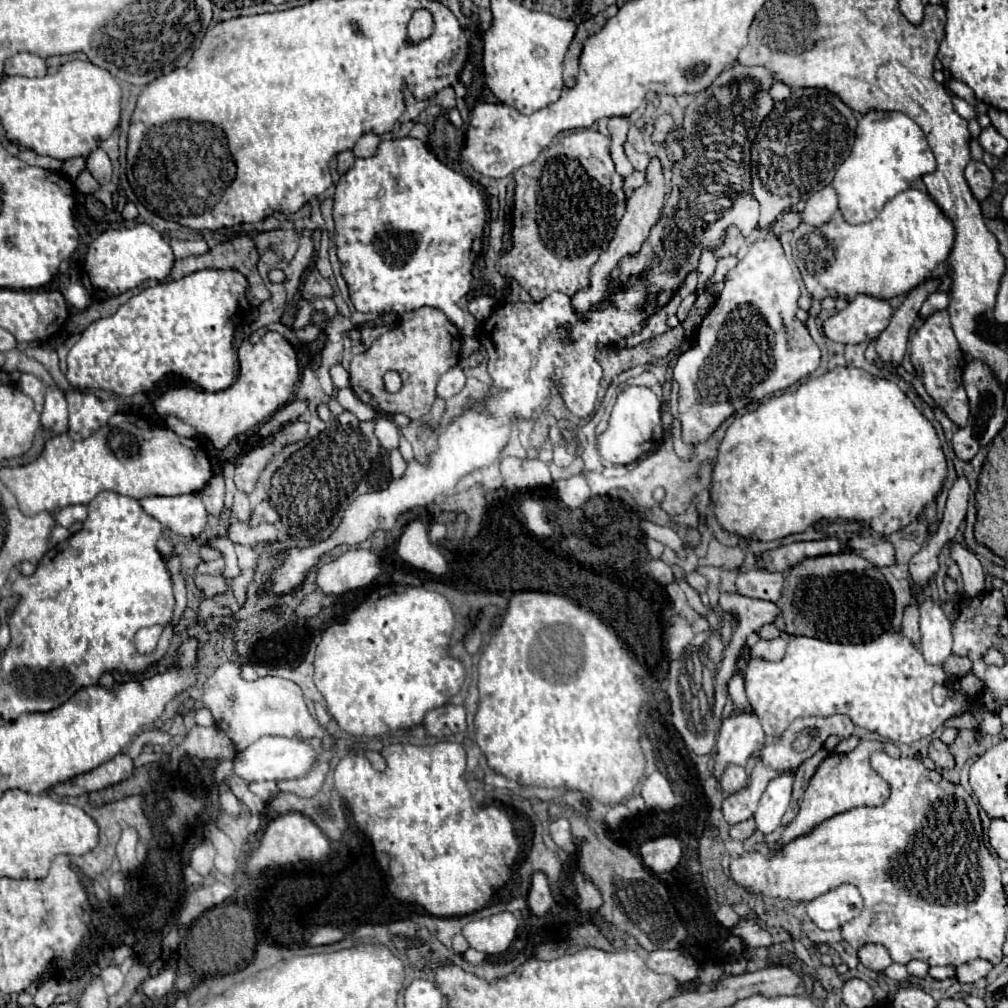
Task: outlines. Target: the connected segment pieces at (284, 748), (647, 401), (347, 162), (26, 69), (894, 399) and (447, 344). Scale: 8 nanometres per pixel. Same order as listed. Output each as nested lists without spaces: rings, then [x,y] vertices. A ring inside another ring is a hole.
[[[261,737],[247,749],[239,751],[233,759],[233,773],[245,779],[247,783],[253,781],[283,781],[283,779],[299,779],[309,773],[311,765],[317,761],[317,749],[309,743],[299,739],[287,737]]]
[[[627,387],[619,393],[617,403],[611,411],[609,427],[597,437],[597,453],[615,465],[629,465],[641,455],[657,449],[663,441],[663,423],[661,423],[661,401],[647,387]]]
[[[345,151],[345,153],[339,153],[337,155],[337,171],[343,175],[347,173],[351,167],[353,167],[353,161],[355,161],[355,155],[351,151]]]
[[[17,53],[15,57],[7,59],[5,73],[23,75],[23,77],[43,77],[47,75],[47,65],[45,65],[45,59],[33,53]]]
[[[857,367],[829,369],[827,373],[801,383],[799,389],[793,393],[783,393],[779,397],[771,397],[769,401],[761,403],[759,409],[737,417],[729,425],[727,433],[729,433],[729,437],[723,437],[723,441],[719,445],[717,461],[713,466],[711,501],[713,501],[713,511],[715,511],[721,527],[727,529],[729,533],[737,533],[741,537],[773,541],[773,539],[787,537],[791,533],[801,533],[821,519],[863,521],[863,523],[869,523],[871,529],[877,531],[879,535],[891,535],[891,533],[903,529],[905,525],[909,525],[911,519],[915,519],[931,501],[937,499],[939,491],[943,489],[945,477],[947,477],[947,459],[943,455],[941,441],[937,437],[933,423],[913,405],[913,401],[893,381],[875,377],[869,371],[863,371]]]
[[[433,307],[409,311],[401,317],[401,323],[397,327],[381,333],[367,351],[357,353],[351,359],[351,389],[363,403],[371,405],[375,411],[405,413],[409,419],[419,419],[429,413],[435,401],[435,387],[439,377],[453,365],[457,365],[459,347],[461,335],[457,327],[445,317],[445,313]],[[451,333],[457,333],[457,347]],[[387,371],[397,371],[401,375],[403,387],[399,389],[399,393],[385,391],[383,375]]]

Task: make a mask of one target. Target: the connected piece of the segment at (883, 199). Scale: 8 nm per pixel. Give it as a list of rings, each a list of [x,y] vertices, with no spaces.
[[[871,109],[857,119],[853,151],[837,169],[831,185],[837,191],[841,215],[845,221],[857,225],[877,217],[891,197],[909,189],[915,179],[933,173],[933,169],[935,157],[927,145],[925,133],[911,117],[897,111]]]

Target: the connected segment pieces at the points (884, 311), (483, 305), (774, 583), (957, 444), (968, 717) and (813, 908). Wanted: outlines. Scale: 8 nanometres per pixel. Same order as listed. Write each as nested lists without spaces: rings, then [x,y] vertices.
[[[857,295],[849,305],[825,321],[825,335],[839,343],[873,341],[889,325],[893,307],[885,299]]]
[[[479,295],[479,297],[473,297],[473,299],[469,301],[469,313],[471,313],[479,323],[485,321],[485,319],[491,315],[493,309],[495,309],[495,299],[489,297],[489,295]]]
[[[751,569],[739,573],[737,577],[737,593],[747,597],[757,597],[765,601],[777,601],[783,587],[781,573],[769,573],[765,569]]]
[[[971,361],[967,363],[965,371],[963,371],[963,387],[967,391],[969,397],[969,405],[971,405],[971,417],[969,423],[965,427],[961,427],[955,435],[953,435],[953,451],[959,459],[963,461],[971,461],[979,449],[983,449],[1005,425],[1007,419],[1007,409],[1005,409],[1005,387],[1001,387],[995,377],[993,371],[983,363],[983,361]]]
[[[963,711],[961,715],[953,715],[945,721],[943,727],[953,727],[953,729],[971,729],[977,727],[977,719],[973,717],[971,711]]]
[[[841,885],[807,903],[807,913],[819,929],[839,929],[863,909],[861,893],[855,885]]]

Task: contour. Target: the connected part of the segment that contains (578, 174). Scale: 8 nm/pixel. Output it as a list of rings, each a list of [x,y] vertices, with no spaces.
[[[581,129],[581,131],[575,131],[575,133],[569,133],[561,139],[557,139],[553,145],[549,145],[547,149],[541,151],[539,159],[533,163],[533,165],[523,165],[521,169],[515,171],[515,207],[513,207],[513,247],[509,253],[501,255],[499,263],[497,263],[497,269],[503,277],[507,279],[517,279],[517,283],[535,299],[535,301],[541,301],[545,299],[547,295],[551,295],[553,291],[561,291],[569,297],[573,297],[577,291],[589,287],[589,269],[597,263],[599,259],[599,253],[603,253],[609,245],[609,241],[615,237],[615,229],[625,213],[625,193],[623,193],[623,177],[615,171],[615,165],[611,161],[611,155],[609,155],[609,147],[611,147],[611,139],[599,131],[593,131],[593,129]]]

